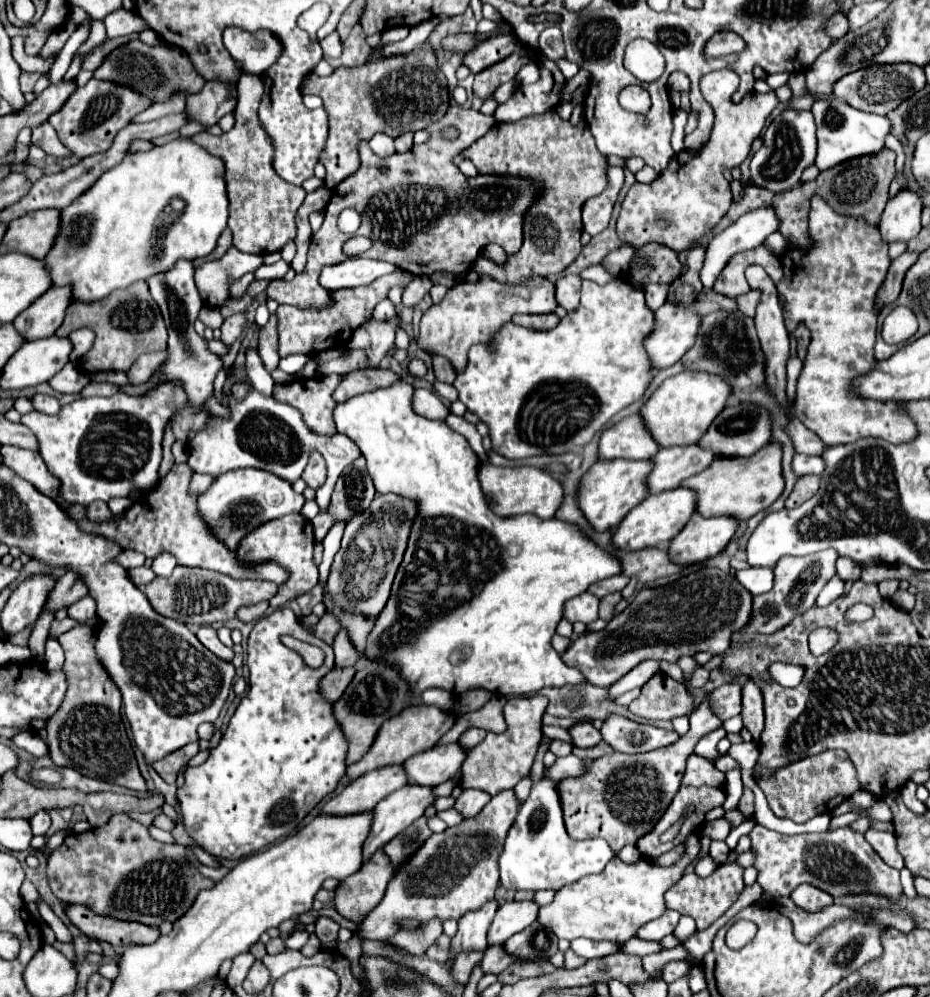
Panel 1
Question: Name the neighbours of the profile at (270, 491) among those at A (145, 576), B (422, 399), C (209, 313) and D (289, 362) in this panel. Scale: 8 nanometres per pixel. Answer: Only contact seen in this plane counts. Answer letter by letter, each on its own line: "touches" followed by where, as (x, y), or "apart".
A: apart
B: apart
C: apart
D: apart

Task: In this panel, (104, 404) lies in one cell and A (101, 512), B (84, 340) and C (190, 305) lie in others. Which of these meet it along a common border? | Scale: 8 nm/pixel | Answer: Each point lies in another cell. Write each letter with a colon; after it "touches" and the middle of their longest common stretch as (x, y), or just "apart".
A: touches (96, 500)
B: apart
C: touches (184, 391)

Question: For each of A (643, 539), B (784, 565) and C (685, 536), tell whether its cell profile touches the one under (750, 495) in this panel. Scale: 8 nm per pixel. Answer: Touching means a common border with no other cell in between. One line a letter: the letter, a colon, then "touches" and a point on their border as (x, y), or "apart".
A: touches (695, 492)
B: apart
C: touches (718, 515)

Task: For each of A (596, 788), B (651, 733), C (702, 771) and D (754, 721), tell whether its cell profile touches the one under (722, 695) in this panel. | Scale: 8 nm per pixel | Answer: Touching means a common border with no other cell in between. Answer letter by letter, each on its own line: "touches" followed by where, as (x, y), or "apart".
A: touches (710, 711)
B: apart
C: apart
D: touches (740, 700)

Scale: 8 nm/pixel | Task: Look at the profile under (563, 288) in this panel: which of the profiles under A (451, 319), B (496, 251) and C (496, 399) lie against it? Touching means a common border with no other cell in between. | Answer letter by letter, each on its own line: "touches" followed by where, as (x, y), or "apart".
A: touches (555, 293)
B: apart
C: touches (579, 298)

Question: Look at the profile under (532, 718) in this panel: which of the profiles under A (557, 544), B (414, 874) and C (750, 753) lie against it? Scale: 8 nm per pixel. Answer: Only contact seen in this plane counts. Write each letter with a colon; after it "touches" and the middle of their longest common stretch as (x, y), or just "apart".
A: touches (521, 695)
B: touches (502, 790)
C: apart

